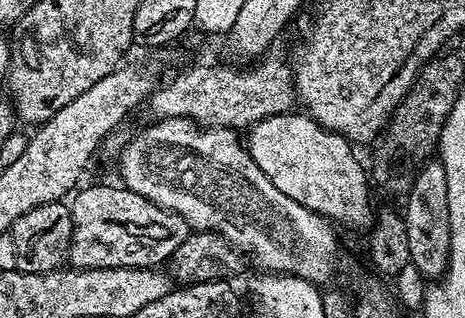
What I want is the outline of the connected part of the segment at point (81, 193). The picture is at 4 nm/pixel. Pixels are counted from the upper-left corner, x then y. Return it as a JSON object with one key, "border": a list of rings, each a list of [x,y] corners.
{"border":[[[95,184],[78,189],[70,199],[74,236],[68,261],[74,269],[157,268],[170,261],[190,234],[183,217],[148,201],[122,185]]]}

